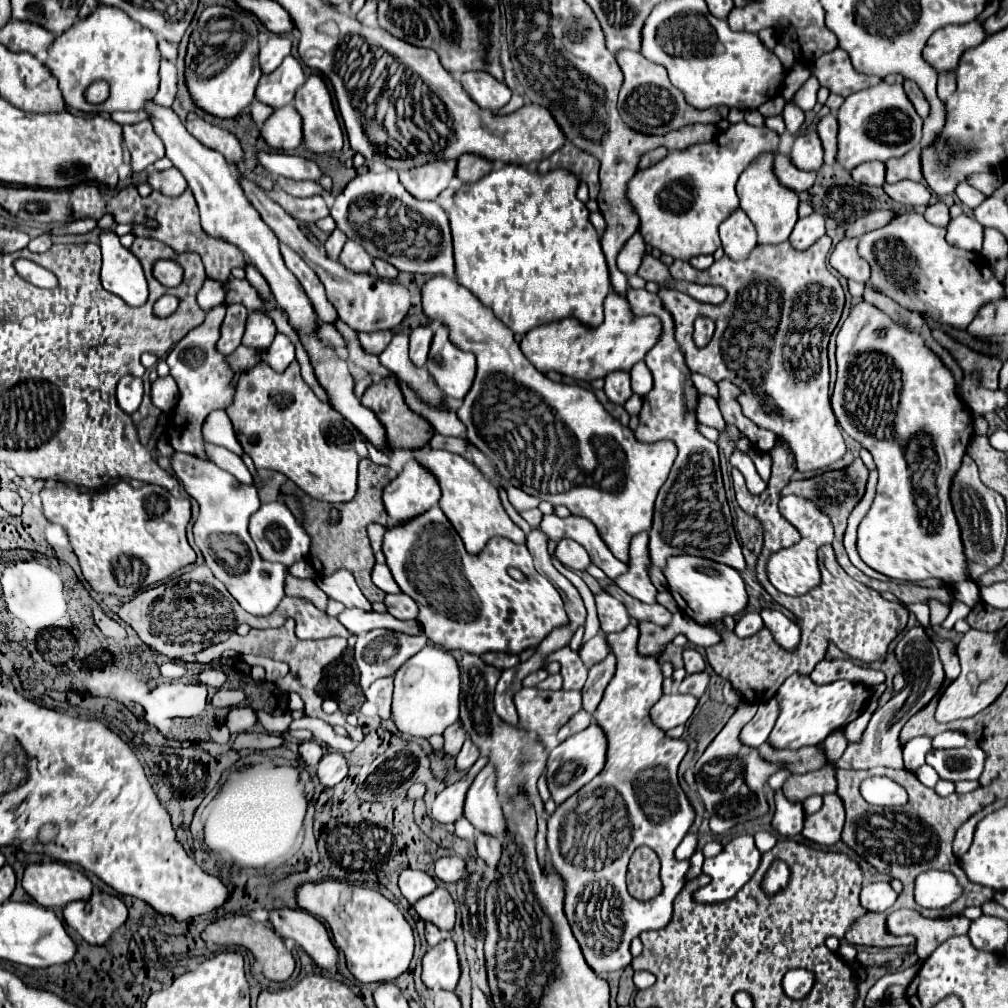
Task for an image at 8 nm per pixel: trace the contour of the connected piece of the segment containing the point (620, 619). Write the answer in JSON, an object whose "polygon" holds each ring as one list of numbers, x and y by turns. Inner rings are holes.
{"polygon":[[599,592,599,594,595,594,595,602,597,602,599,620,601,620,601,630,605,634,621,632,631,622,631,616,629,616,625,604,621,604,611,594]]}

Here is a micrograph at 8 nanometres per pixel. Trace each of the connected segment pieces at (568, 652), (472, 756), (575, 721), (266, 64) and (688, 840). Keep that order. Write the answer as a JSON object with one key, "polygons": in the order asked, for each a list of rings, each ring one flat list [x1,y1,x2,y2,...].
{"polygons":[[[569,644,565,648,559,648,555,652,551,652,545,660,545,664,551,662,559,662,561,664,561,676,563,676,563,690,581,690,585,686,587,680,587,666,583,664,583,660,579,658,579,654,575,650,569,648]],[[465,740,465,744,463,744,463,748,461,748,461,752,457,754,457,758,455,758,455,764,457,764,457,770,469,770,473,764,475,764,475,760,479,758,479,752,477,752,477,746,471,742,471,740]],[[581,710,581,712,577,712,561,730,559,730,559,734,557,734,557,740,559,742,565,742,569,736,573,736,573,734,577,734,577,732,581,732,581,730,585,730,589,724,593,722,593,718,591,718,591,714,589,712,585,712,585,710]],[[271,36,259,52,259,64,263,74,271,74,283,62,285,56,291,54,291,40,285,36]],[[687,834,681,844,675,850,677,860,689,860,693,856,693,852,697,850,697,834]]]}

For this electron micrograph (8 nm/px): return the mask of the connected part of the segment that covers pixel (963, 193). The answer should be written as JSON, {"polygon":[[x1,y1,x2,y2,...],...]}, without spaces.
{"polygon":[[963,182,963,184,959,184,957,188,955,188,955,194,959,196,959,200,963,202,963,204,967,204,969,208,975,208,977,204,981,204,987,196,983,194,983,192,977,192,977,190,973,190,967,182]]}

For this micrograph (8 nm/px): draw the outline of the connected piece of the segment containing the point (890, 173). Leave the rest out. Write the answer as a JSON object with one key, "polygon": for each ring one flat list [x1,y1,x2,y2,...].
{"polygon":[[913,148,901,158,891,158,887,164,887,182,899,182,899,180,923,180,921,172,921,148]]}

